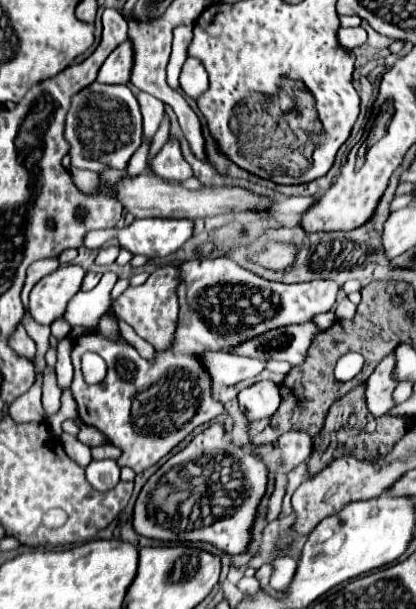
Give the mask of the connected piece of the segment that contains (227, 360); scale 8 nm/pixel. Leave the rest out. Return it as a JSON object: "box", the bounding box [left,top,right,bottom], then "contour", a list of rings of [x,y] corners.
{"box":[198,352,264,384],"contour":[[[200,352],[198,356],[204,370],[212,376],[212,384],[238,384],[242,380],[254,378],[264,370],[264,362],[256,358],[242,358],[226,352]]]}

